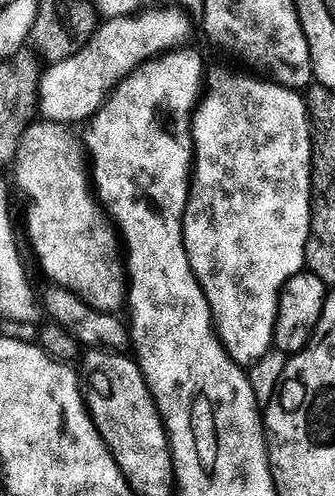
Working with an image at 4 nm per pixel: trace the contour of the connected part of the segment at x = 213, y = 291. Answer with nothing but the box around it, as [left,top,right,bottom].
[183,69,314,367]

